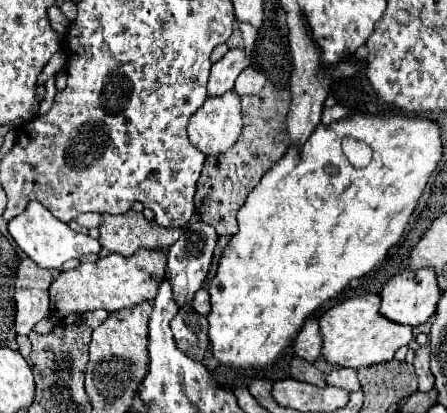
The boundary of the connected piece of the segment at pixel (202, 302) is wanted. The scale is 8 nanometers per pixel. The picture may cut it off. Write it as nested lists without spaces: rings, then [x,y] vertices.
[[[199,291],[199,295],[195,295],[195,303],[193,303],[191,307],[193,307],[199,315],[207,317],[207,315],[209,315],[209,311],[211,311],[211,307],[209,307],[209,293]]]

